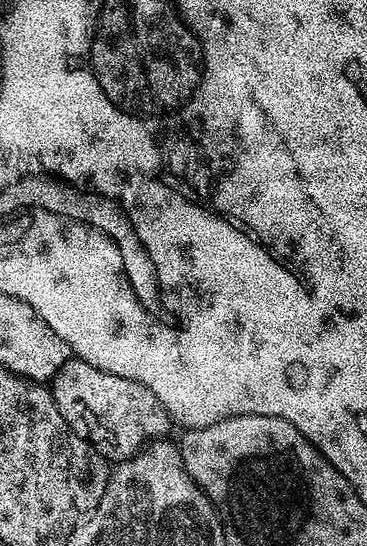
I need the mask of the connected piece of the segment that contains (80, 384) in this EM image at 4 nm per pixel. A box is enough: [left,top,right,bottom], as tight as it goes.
[50,360,170,462]

